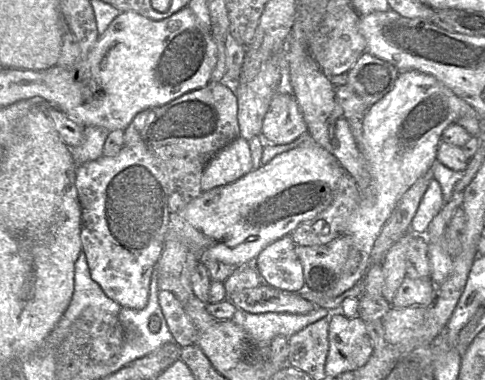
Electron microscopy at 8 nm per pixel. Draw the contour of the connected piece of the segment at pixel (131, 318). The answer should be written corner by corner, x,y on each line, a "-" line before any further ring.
153,273
150,282
150,289
149,289
149,298
147,305
140,310
121,307
121,311
119,313
119,319
123,326
123,330
125,332
125,336
130,336
131,342
133,345
142,346
149,349
149,354
154,353
164,344
167,344
173,341
173,336
167,326
165,318
163,316
159,298
158,298
158,277
157,273

